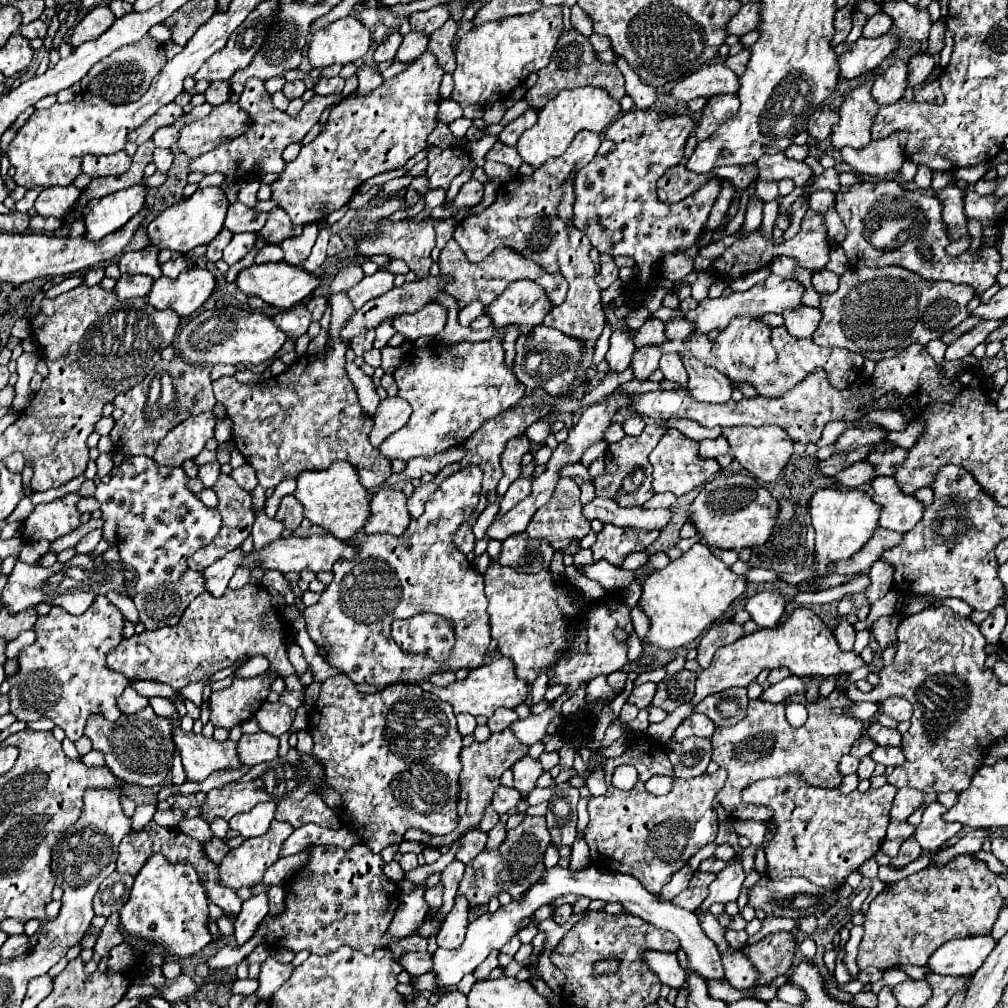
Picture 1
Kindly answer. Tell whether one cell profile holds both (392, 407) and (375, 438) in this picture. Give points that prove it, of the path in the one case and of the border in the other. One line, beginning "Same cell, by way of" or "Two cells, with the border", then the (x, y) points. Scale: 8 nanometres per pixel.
Same cell, by way of (380, 423)

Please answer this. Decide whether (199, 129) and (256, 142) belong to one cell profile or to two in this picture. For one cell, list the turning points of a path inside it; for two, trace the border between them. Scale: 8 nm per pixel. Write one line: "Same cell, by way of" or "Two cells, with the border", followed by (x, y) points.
Two cells, with the border (198, 157), (223, 144), (226, 138), (233, 138), (248, 132), (249, 116), (245, 112)

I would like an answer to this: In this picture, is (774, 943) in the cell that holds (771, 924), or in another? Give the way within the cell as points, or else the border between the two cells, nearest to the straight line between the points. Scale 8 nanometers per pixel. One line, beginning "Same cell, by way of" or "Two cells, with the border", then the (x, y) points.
Two cells, with the border (745, 947), (752, 946), (752, 944), (760, 942), (760, 940), (766, 938), (768, 934), (776, 934), (776, 932), (791, 932)

